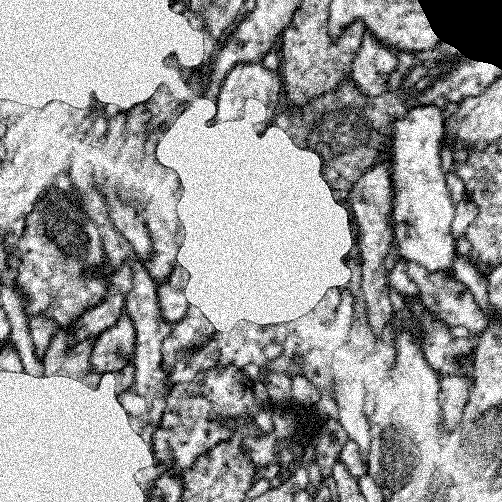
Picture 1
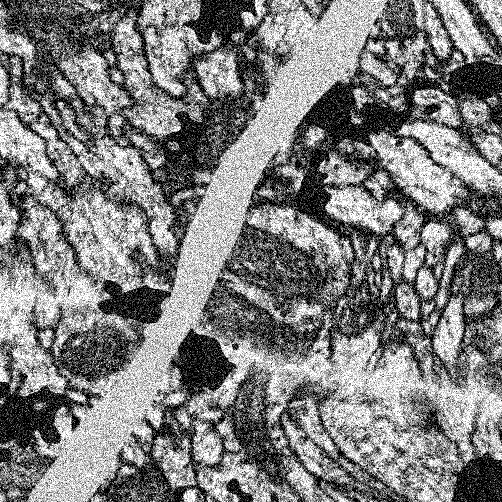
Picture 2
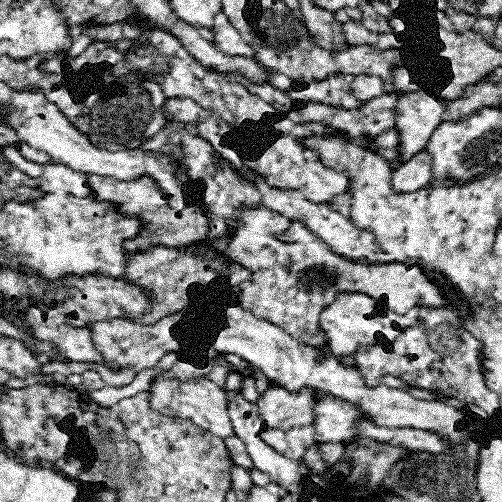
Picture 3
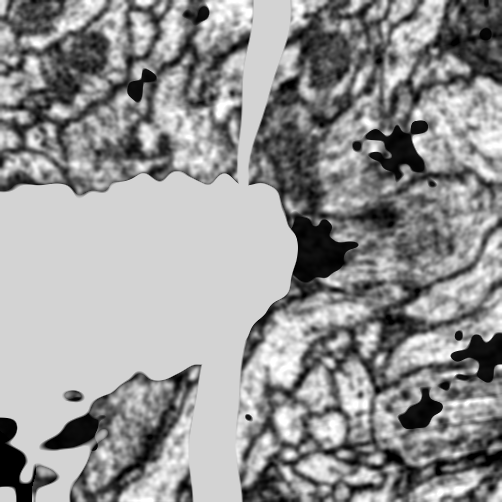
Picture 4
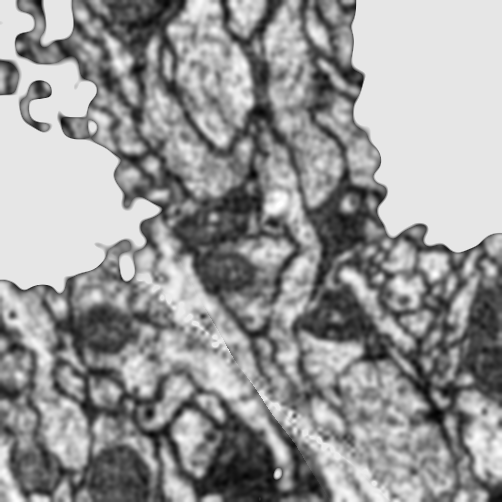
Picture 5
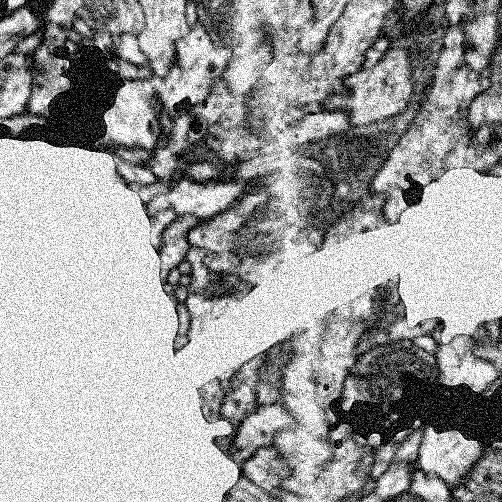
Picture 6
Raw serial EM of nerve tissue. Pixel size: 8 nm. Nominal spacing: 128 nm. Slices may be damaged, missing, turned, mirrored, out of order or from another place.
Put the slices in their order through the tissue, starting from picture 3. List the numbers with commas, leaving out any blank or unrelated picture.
3, 4, 5, 2, 6, 1

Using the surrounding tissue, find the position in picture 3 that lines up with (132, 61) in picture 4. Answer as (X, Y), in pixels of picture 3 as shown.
(233, 50)

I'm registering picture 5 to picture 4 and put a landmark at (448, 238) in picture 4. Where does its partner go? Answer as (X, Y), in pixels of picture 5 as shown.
(292, 135)

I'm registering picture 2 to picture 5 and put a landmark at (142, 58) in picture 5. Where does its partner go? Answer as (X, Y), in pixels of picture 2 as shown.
(120, 38)

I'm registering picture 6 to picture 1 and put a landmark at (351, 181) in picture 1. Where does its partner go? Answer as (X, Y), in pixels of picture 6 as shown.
(223, 142)

